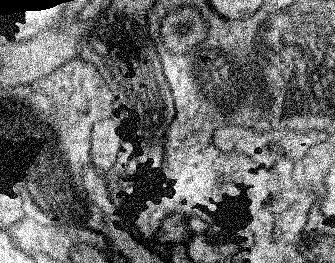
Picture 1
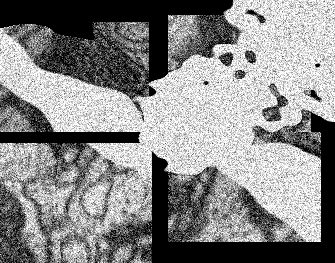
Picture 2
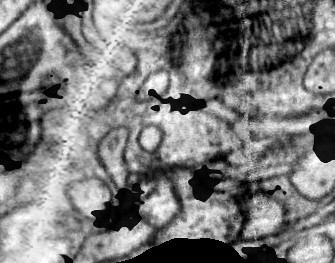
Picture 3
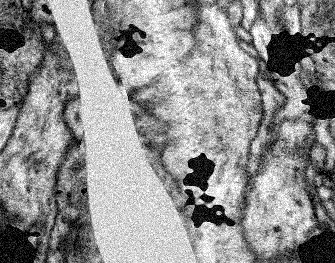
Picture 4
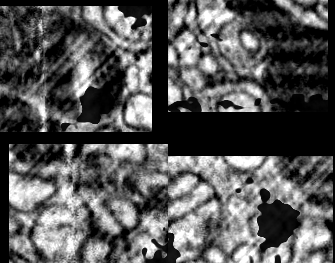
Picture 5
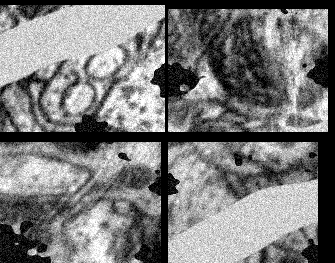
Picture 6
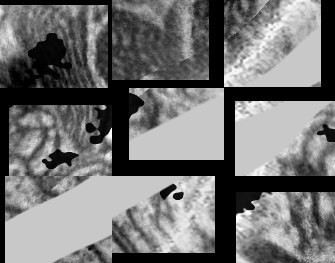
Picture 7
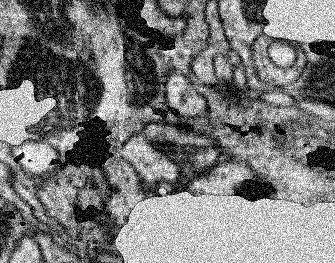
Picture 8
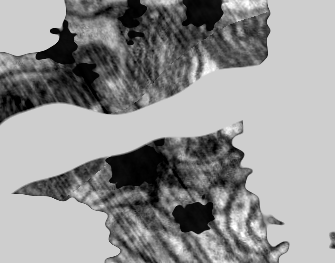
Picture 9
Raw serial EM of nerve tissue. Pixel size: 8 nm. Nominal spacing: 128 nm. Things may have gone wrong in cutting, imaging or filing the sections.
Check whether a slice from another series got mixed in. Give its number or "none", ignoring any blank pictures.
4

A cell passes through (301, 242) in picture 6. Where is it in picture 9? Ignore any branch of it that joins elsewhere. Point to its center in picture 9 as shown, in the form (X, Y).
(123, 220)

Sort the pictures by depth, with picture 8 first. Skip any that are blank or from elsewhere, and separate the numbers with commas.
8, 5, 3, 2, 1, 7, 9, 6

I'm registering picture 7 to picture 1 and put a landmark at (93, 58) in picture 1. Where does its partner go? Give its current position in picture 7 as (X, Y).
(15, 53)

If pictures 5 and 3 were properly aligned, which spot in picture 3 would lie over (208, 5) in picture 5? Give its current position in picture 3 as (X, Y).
(73, 43)

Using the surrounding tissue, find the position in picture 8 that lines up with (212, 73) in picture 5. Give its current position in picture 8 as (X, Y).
(234, 93)

